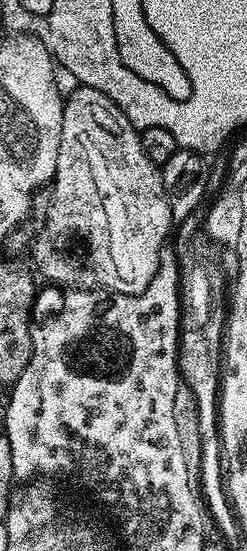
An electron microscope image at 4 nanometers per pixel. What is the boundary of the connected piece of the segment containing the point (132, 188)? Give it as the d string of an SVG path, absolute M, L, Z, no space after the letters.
M79 85L75 87L71 94L69 92L66 94L63 103L63 118L61 119L61 147L57 155L57 167L49 192L51 194L51 205L47 209L47 222L44 223L43 230L36 237L33 246L36 265L34 265L34 268L36 270L39 268L49 280L56 281L59 285L67 285L63 287L109 289L113 293L140 293L145 291L145 287L149 287L153 275L157 275L159 256L165 251L166 245L163 244L166 241L168 244L173 233L171 205L167 202L169 193L163 184L160 166L154 165L149 159L149 155L145 155L145 151L141 151L139 130L133 127L133 123L129 123L129 119L125 119L121 107L117 107L117 103L113 103L113 99L109 99L101 91L93 91L93 87Z

